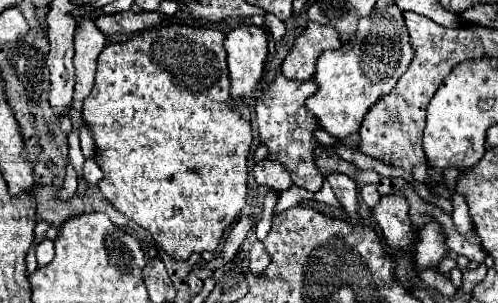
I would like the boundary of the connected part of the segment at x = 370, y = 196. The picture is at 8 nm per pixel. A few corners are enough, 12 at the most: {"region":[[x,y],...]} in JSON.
{"region":[[363,185],[361,197],[375,207],[380,194],[375,185]]}

